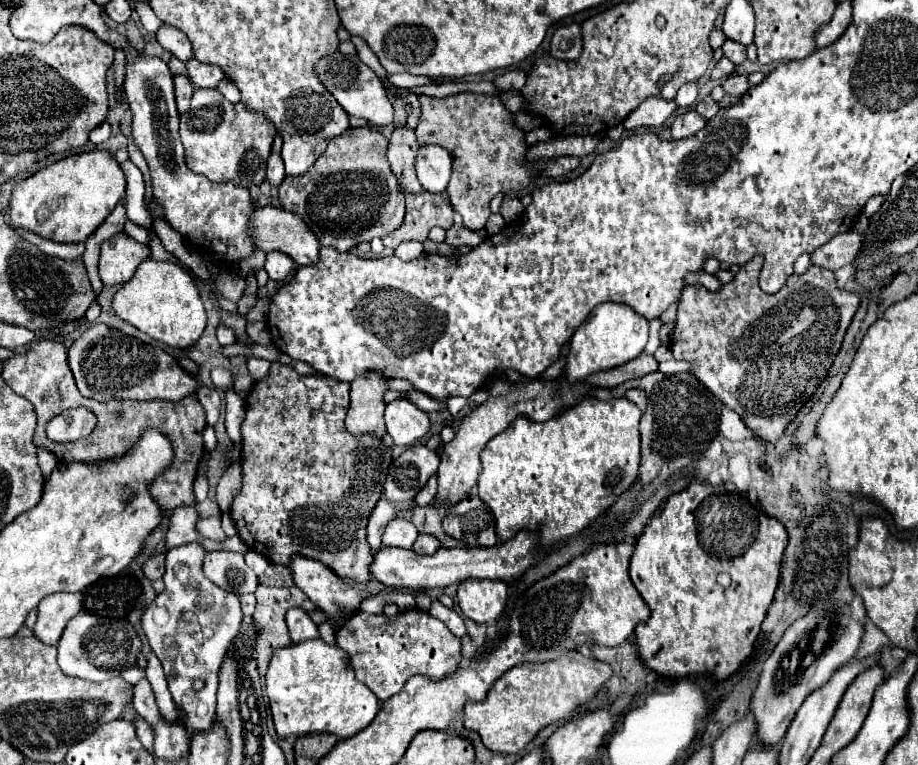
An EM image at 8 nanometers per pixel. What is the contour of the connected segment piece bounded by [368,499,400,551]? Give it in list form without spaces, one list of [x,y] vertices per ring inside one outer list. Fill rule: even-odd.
[[[380,499],[378,505],[374,507],[370,521],[368,521],[368,543],[372,547],[372,551],[378,551],[382,547],[382,533],[386,529],[386,525],[400,515],[400,509],[396,505],[392,505],[386,499]]]

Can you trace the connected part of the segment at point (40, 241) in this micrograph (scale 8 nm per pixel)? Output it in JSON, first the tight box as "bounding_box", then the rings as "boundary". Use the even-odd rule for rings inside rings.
{"bounding_box":[16,229,84,259],"boundary":[[[16,229],[16,233],[20,233],[22,237],[26,237],[30,243],[38,245],[40,249],[44,249],[48,255],[54,255],[54,257],[62,257],[62,259],[76,259],[84,253],[84,243],[56,243],[52,239],[46,239],[46,237],[40,237],[32,231],[26,231],[26,229]]]}

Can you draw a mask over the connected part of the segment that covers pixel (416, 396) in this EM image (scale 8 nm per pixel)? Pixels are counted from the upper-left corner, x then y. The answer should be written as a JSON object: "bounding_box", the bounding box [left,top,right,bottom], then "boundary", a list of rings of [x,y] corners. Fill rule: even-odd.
{"bounding_box":[406,391,446,413],"boundary":[[[410,391],[410,393],[406,393],[406,397],[408,397],[414,405],[418,405],[420,409],[424,409],[426,413],[430,413],[430,411],[446,411],[446,403],[444,403],[444,401],[436,401],[436,399],[428,397],[428,395],[422,393],[422,391]]]}

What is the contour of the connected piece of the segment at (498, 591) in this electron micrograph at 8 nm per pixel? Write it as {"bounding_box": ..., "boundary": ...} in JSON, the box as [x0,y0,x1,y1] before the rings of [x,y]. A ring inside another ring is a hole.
{"bounding_box":[456,579,508,623],"boundary":[[[468,579],[468,583],[460,583],[456,599],[468,619],[488,623],[502,615],[508,601],[508,587],[500,581]]]}

